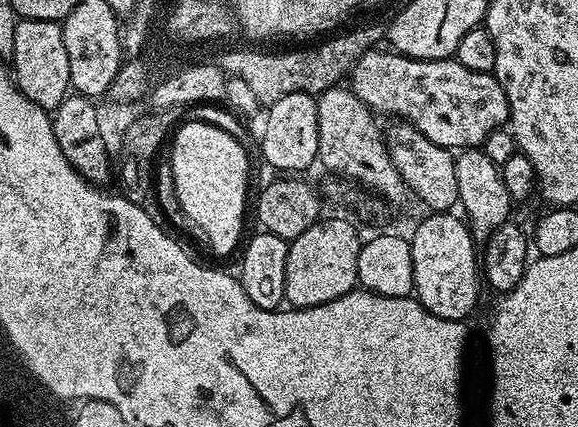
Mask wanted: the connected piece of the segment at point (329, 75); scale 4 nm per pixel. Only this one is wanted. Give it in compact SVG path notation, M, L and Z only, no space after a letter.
M382 24L380 26L363 25L360 29L351 29L348 33L343 32L336 32L320 40L323 42L313 46L312 49L291 49L288 53L258 53L255 50L258 48L255 47L235 49L232 53L224 55L221 68L230 76L245 79L245 83L252 89L253 95L257 95L259 104L263 107L270 107L284 95L294 93L318 95L340 84L350 74L351 68L361 59L361 55L376 48L385 37Z

